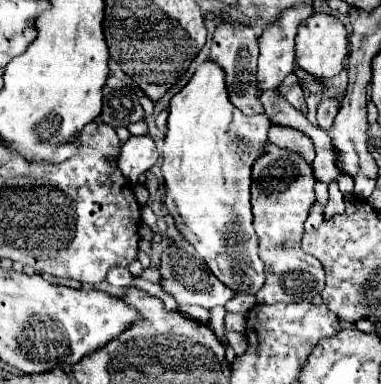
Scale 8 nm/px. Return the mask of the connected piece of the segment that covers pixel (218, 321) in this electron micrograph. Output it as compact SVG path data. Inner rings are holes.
M216 306L216 308L210 310L208 324L212 326L212 330L214 330L214 334L216 334L218 340L226 340L224 338L224 316L226 316L226 308L224 306Z

